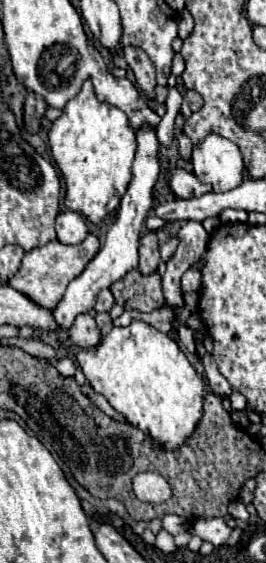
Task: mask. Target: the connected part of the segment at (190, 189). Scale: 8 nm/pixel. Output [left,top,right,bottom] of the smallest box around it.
[170,168,210,198]

